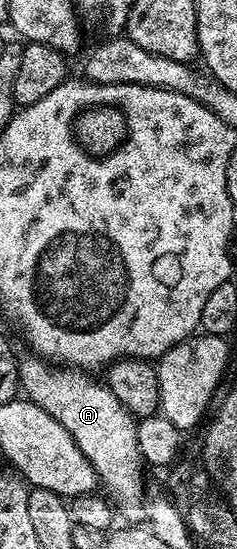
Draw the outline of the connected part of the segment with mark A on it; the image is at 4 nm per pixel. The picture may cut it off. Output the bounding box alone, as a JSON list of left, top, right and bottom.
[18,356,144,510]

